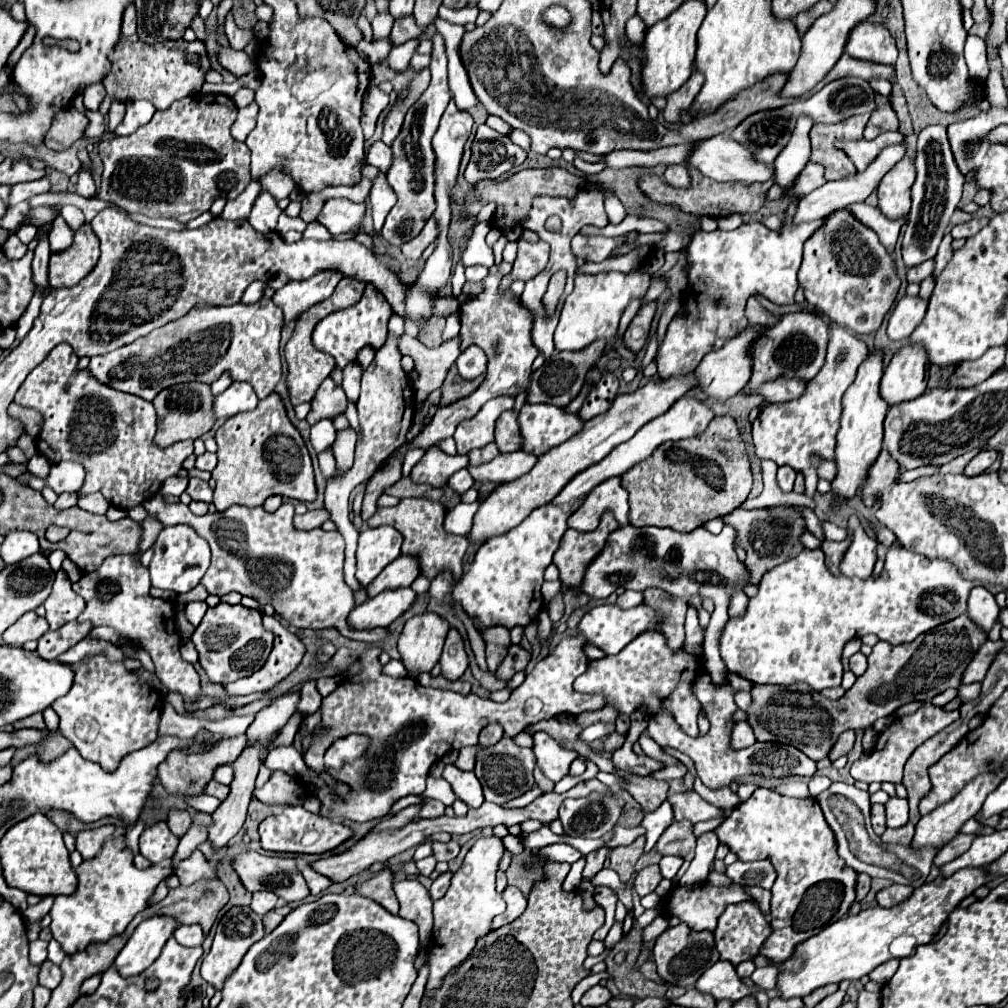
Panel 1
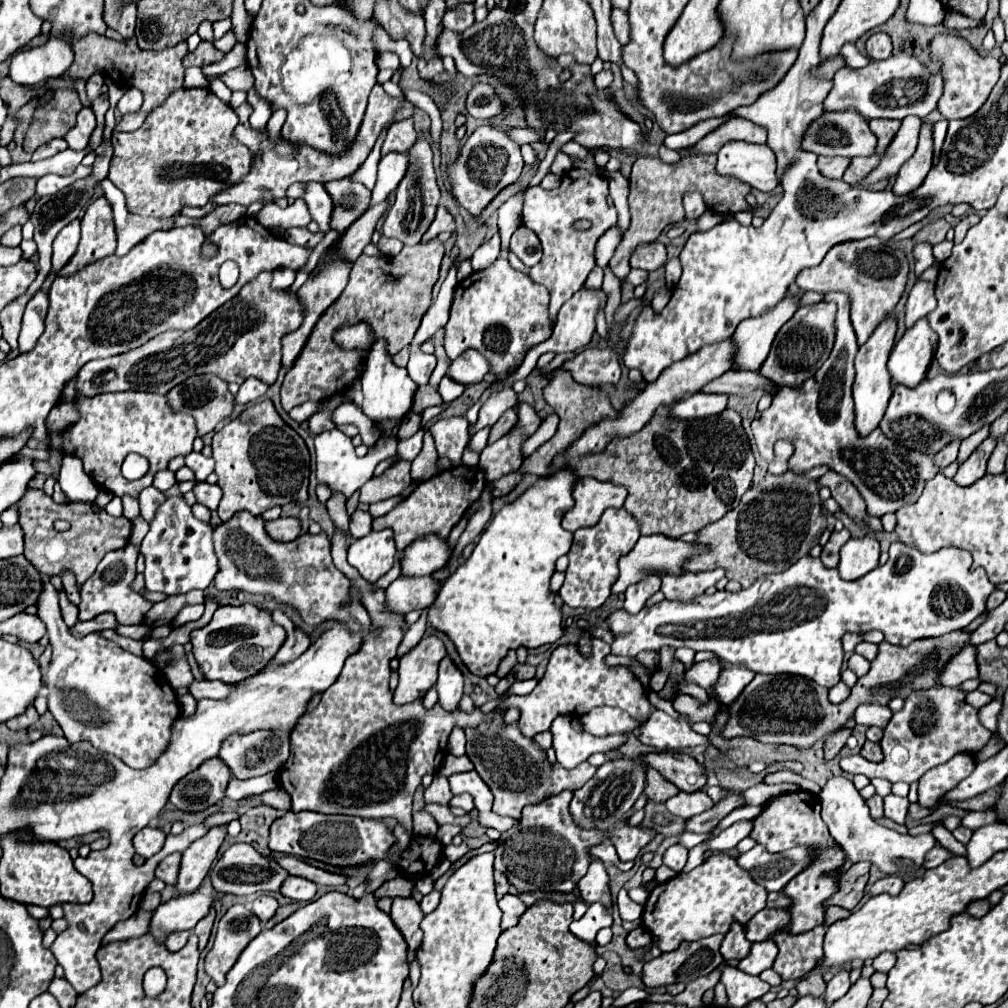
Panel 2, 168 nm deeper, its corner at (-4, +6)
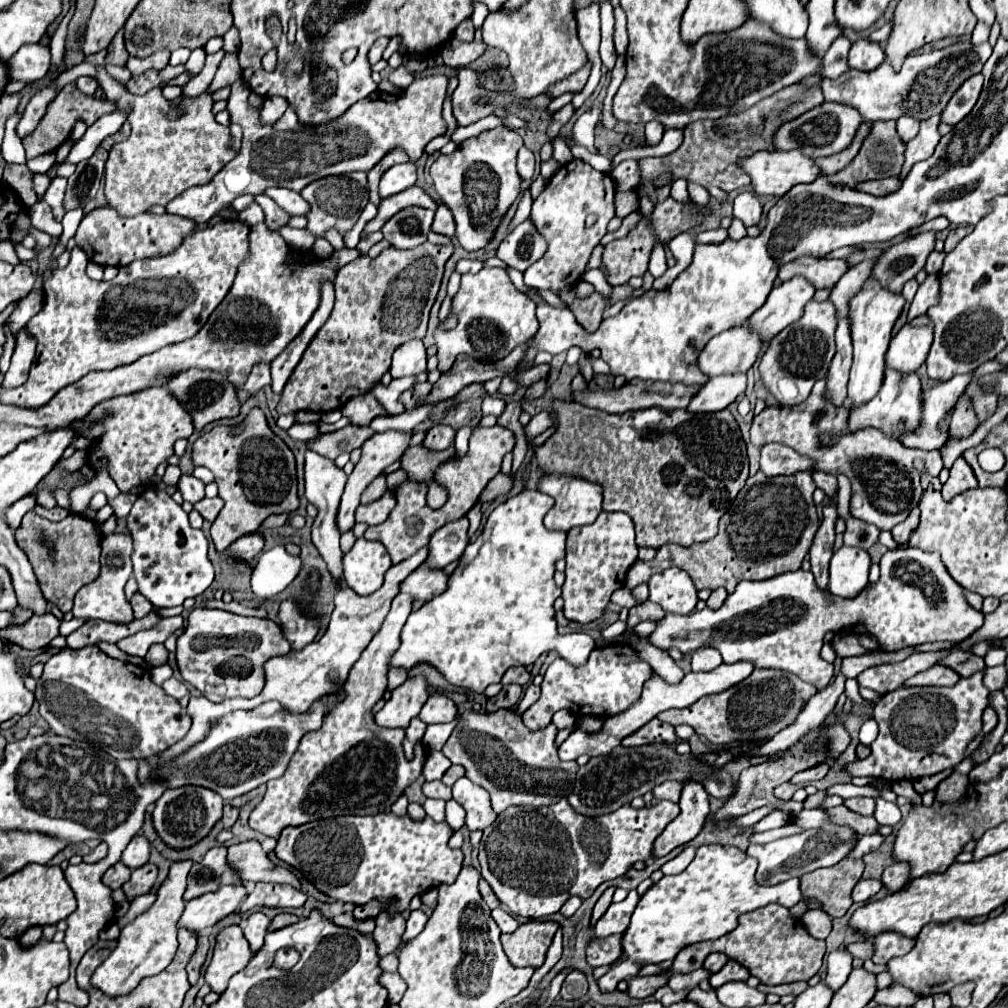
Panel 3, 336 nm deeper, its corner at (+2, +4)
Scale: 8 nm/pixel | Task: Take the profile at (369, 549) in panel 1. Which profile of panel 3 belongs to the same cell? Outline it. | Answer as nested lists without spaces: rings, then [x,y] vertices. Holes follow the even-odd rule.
[[[365,537],[357,539],[351,551],[343,555],[345,583],[351,589],[355,589],[359,595],[369,595],[377,591],[389,567],[391,567],[391,557],[385,545],[369,541]]]

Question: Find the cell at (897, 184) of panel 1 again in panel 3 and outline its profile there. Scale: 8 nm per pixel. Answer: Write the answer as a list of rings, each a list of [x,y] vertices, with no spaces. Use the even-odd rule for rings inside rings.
[[[933,115],[925,121],[921,121],[921,129],[919,129],[917,137],[907,143],[905,163],[903,163],[903,171],[901,171],[899,179],[903,179],[915,163],[919,163],[923,159],[929,159],[933,155],[939,139],[941,139],[941,135],[937,131],[937,125],[939,125],[939,115]]]

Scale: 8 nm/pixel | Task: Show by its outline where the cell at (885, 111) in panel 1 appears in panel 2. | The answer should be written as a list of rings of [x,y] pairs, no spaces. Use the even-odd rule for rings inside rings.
[[[871,119],[869,121],[869,129],[877,137],[877,149],[875,149],[877,155],[881,155],[887,149],[887,145],[893,141],[899,125],[901,125],[901,121],[893,121],[893,119],[891,121],[887,121],[887,119]]]

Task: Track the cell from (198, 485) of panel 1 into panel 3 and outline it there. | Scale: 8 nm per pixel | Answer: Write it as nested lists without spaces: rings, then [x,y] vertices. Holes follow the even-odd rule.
[[[203,497],[203,499],[197,501],[193,507],[203,515],[203,519],[207,519],[207,521],[215,521],[217,513],[219,513],[221,507],[223,507],[223,499],[221,499],[221,497],[213,497],[213,499]]]

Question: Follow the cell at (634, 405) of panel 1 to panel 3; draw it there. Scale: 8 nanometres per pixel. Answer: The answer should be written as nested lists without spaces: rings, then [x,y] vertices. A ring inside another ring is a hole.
[[[745,325],[715,335],[699,353],[697,367],[707,377],[745,373],[759,357],[761,343]]]

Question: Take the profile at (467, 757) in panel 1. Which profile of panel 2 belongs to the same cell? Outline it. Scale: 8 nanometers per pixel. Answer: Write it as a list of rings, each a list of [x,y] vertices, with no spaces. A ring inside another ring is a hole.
[[[447,755],[445,761],[443,761],[443,765],[441,765],[441,769],[439,769],[439,773],[443,773],[445,777],[449,777],[449,775],[463,773],[463,771],[471,771],[471,769],[473,769],[473,765],[471,765],[471,761],[469,761],[467,755],[463,755],[463,757]]]

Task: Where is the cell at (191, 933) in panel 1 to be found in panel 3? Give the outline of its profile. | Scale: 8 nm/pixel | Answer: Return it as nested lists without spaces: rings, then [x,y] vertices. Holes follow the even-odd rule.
[[[193,859],[171,863],[169,875],[157,889],[155,903],[151,905],[149,911],[145,911],[143,915],[139,915],[135,921],[131,921],[129,925],[121,929],[117,947],[93,973],[93,979],[91,979],[93,987],[97,985],[107,995],[125,995],[133,991],[133,987],[137,987],[137,983],[143,977],[157,975],[173,961],[177,953],[177,919],[181,917],[185,908],[183,893],[187,887],[187,875],[191,867],[193,867]]]

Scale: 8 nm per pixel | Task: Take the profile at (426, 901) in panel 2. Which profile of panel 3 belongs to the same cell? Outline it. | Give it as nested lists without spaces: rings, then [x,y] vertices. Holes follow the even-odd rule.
[[[421,909],[411,911],[411,915],[409,915],[409,919],[407,919],[407,931],[405,931],[405,935],[403,935],[403,943],[409,941],[409,939],[413,939],[413,937],[417,937],[417,935],[423,931],[425,923],[427,923],[427,915],[425,915]]]

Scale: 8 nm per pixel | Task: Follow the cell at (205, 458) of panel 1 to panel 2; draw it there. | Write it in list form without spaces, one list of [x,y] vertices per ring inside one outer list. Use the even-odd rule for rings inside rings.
[[[193,451],[185,457],[185,465],[195,473],[195,483],[199,483],[199,481],[205,481],[209,477],[209,473],[213,473],[215,461],[211,457],[205,457],[203,453]]]

